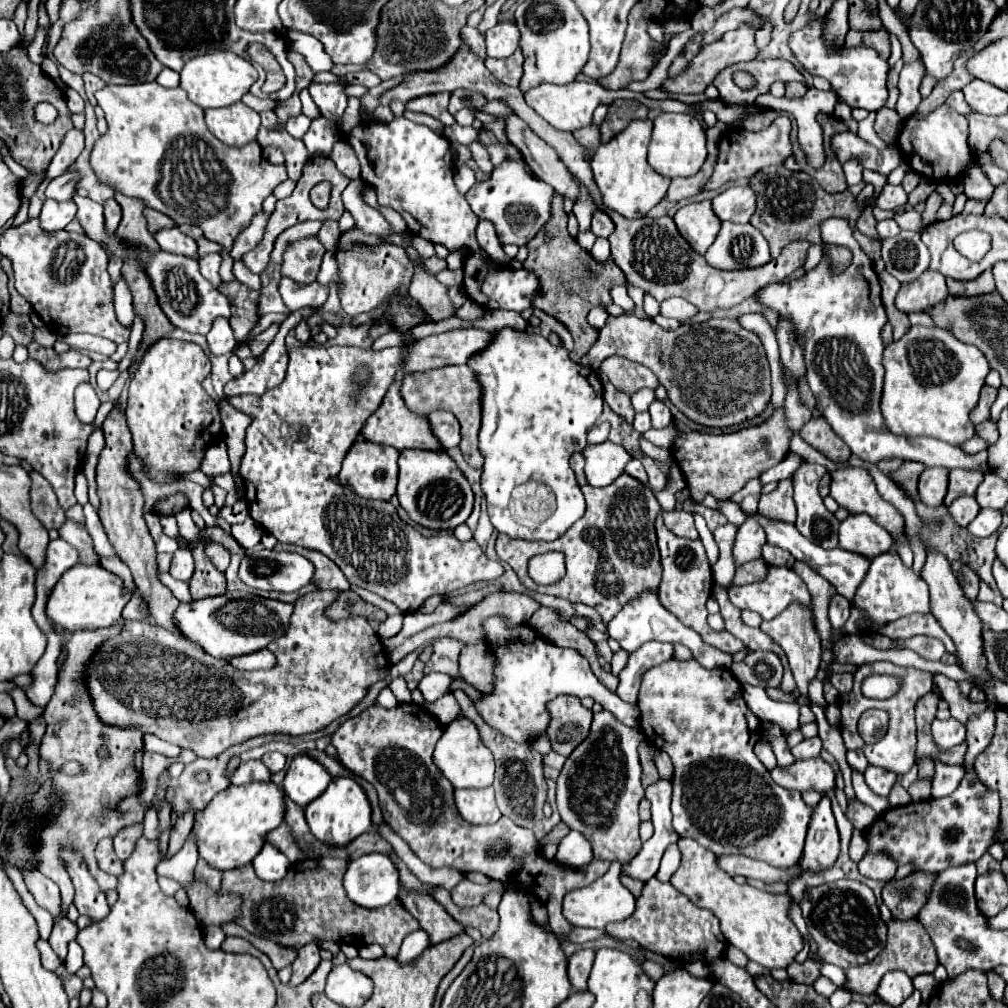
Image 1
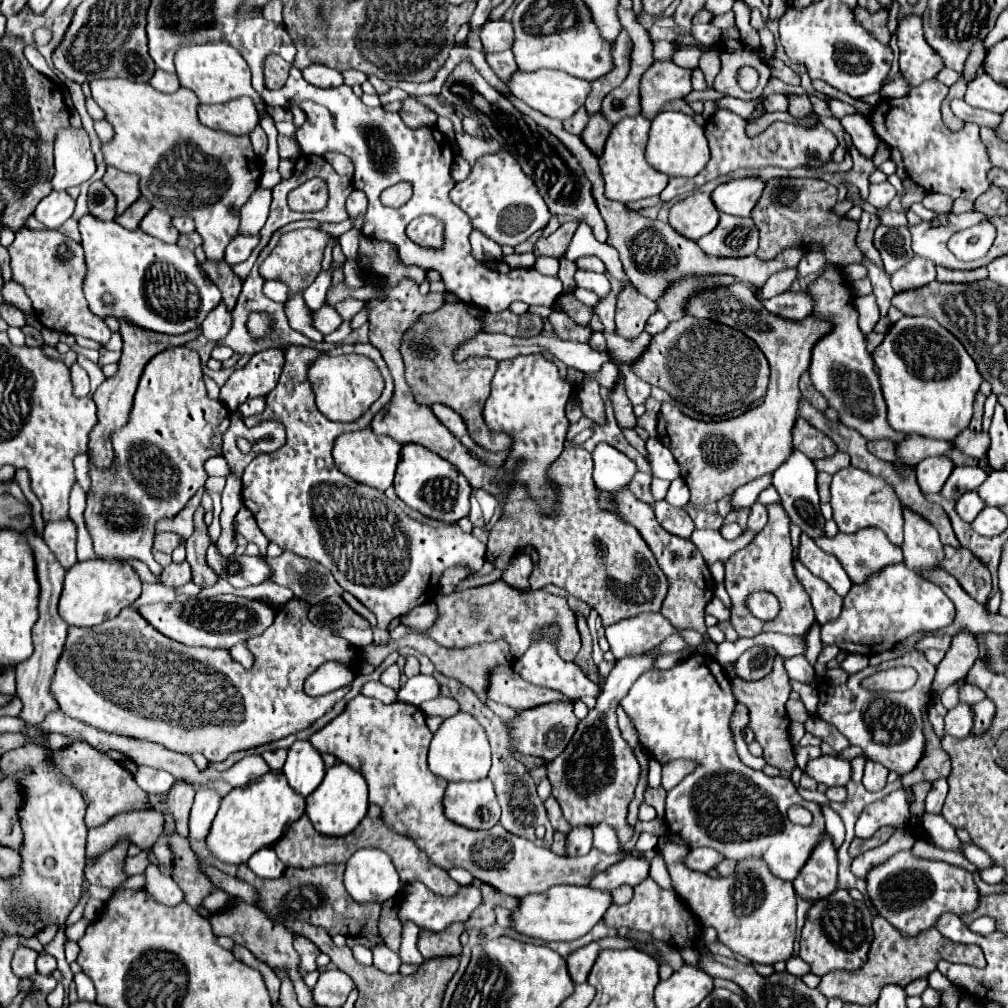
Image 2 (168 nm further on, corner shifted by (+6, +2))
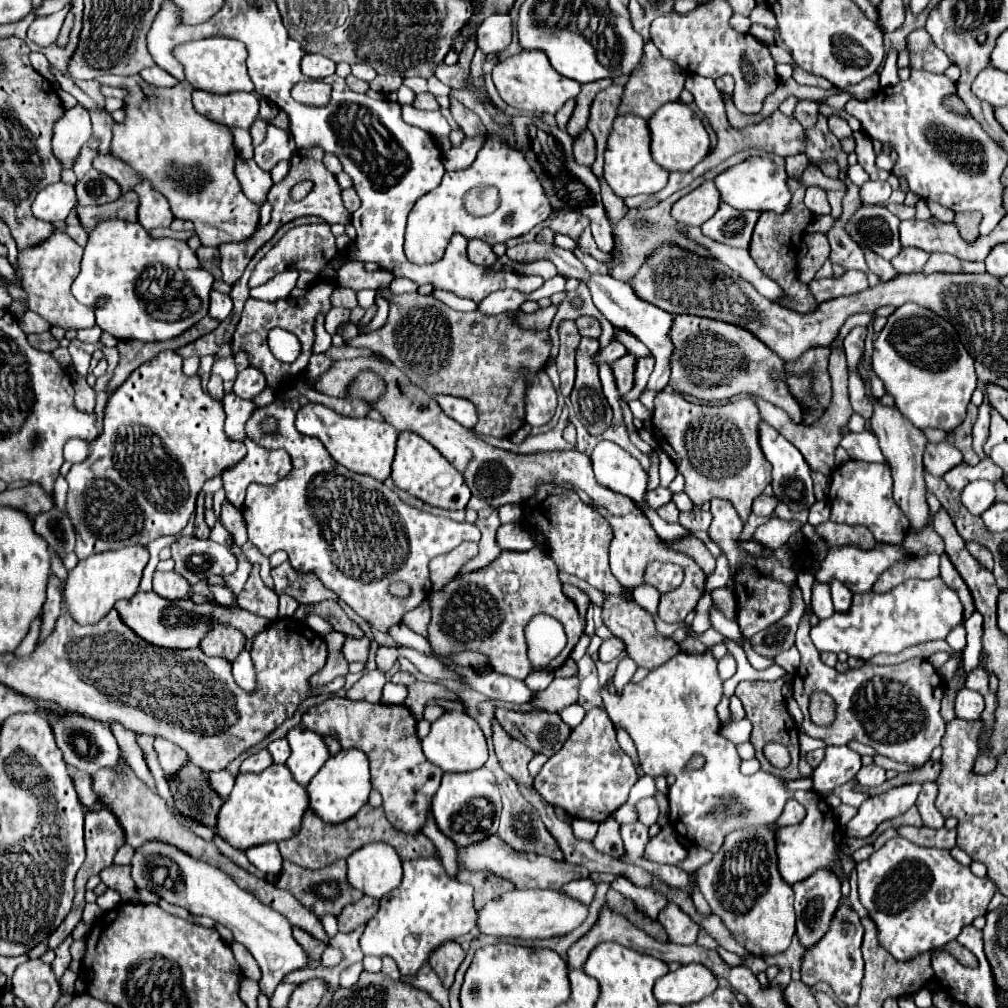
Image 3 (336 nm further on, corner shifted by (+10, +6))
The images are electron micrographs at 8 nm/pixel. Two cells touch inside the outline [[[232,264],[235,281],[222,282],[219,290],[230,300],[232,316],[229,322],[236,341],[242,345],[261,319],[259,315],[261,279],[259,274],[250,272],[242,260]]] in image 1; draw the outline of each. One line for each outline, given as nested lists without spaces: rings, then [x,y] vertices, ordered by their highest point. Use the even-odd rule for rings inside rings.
[[[243,261],[232,262],[235,280],[240,281],[245,287],[261,294],[261,279],[259,274],[250,272]]]
[[[237,280],[230,283],[222,282],[219,290],[230,300],[232,316],[229,322],[236,341],[242,345],[248,334],[253,332],[254,327],[260,322],[259,294]]]

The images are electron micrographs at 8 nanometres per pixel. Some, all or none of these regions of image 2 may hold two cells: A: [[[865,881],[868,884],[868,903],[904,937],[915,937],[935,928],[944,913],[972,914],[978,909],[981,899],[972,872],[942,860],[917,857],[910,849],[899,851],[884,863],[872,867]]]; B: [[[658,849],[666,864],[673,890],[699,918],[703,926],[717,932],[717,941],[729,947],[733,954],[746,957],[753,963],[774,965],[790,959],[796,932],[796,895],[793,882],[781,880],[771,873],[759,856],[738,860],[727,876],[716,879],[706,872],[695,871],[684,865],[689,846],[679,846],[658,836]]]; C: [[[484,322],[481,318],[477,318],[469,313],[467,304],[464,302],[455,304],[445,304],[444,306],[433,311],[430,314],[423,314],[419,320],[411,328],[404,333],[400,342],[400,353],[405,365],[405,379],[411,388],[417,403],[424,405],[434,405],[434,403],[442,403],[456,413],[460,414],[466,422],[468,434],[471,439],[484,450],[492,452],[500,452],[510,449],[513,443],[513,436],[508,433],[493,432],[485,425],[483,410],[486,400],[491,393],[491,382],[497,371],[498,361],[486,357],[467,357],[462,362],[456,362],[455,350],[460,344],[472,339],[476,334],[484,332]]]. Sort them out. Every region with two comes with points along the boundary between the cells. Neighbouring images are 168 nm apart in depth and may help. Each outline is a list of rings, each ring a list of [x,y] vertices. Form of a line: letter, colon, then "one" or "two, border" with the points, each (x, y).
A: one
B: one
C: one

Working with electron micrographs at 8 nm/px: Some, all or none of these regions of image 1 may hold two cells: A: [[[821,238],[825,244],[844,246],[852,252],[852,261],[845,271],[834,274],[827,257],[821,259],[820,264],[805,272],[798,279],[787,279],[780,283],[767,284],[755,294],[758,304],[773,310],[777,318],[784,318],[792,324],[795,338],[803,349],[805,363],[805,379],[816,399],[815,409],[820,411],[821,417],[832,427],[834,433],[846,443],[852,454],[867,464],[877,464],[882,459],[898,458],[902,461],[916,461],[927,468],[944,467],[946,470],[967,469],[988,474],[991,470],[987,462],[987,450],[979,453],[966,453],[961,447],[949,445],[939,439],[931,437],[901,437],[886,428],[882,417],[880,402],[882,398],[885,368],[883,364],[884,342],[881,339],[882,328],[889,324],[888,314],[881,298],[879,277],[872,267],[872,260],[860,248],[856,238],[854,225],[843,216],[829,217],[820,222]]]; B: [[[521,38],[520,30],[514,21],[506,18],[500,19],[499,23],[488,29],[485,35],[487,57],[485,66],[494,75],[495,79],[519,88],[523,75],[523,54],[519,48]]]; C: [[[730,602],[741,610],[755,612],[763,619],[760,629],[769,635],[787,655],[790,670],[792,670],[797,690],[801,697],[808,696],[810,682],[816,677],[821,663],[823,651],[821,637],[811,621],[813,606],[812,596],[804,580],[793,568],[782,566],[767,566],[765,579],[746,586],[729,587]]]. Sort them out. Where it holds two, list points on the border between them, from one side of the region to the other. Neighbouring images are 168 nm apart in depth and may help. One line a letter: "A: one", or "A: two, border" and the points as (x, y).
A: one
B: two, border (519, 48), (505, 57), (487, 56)
C: two, border (811, 613), (801, 603), (792, 602), (773, 618), (763, 622)

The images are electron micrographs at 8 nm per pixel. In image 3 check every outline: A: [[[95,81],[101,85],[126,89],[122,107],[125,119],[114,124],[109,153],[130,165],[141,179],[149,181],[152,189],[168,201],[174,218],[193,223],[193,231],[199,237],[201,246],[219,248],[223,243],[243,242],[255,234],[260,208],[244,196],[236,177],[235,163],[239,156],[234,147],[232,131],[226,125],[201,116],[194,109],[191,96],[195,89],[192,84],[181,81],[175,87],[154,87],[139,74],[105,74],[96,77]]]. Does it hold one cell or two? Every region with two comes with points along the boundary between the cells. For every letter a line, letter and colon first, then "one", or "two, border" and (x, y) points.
A: one

